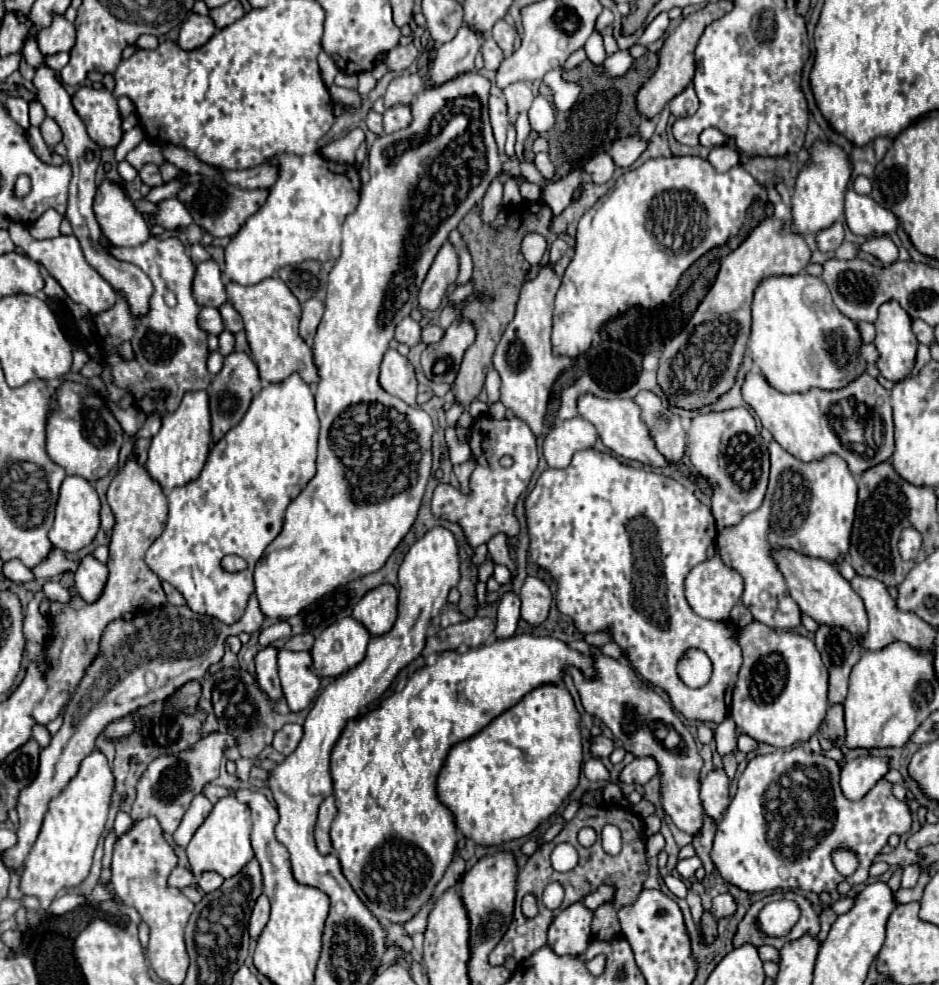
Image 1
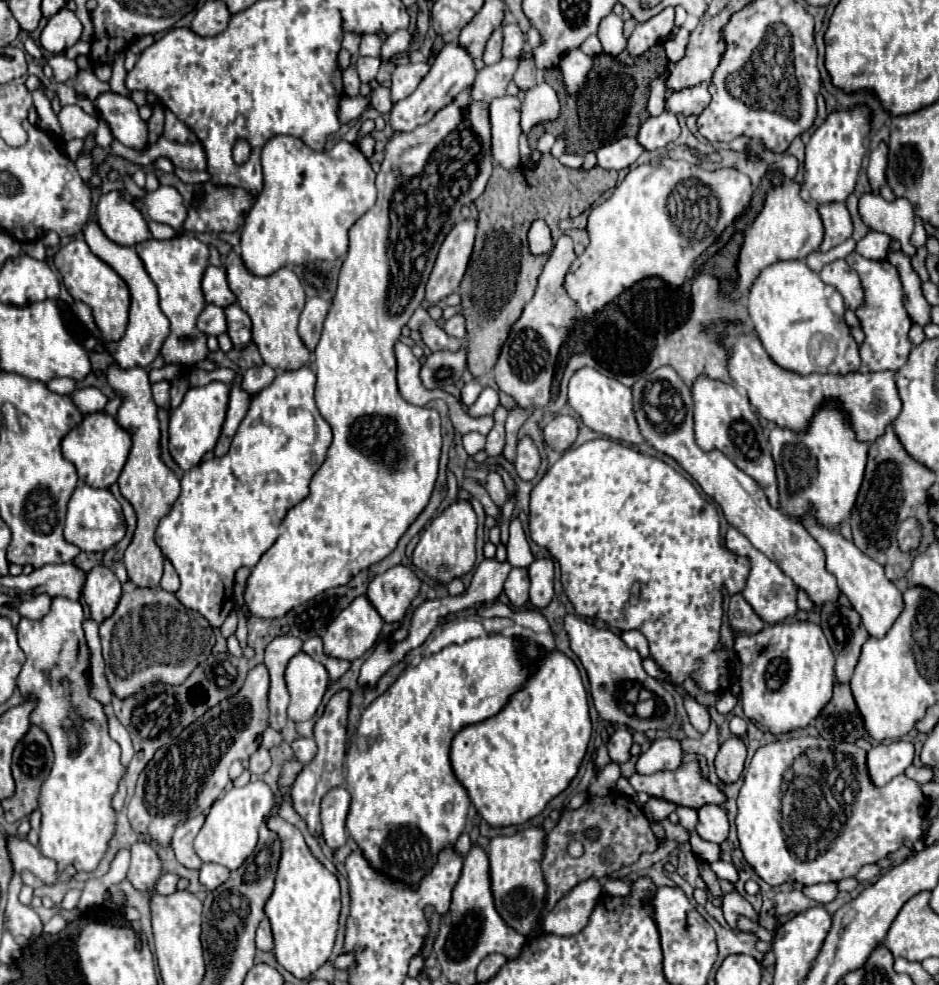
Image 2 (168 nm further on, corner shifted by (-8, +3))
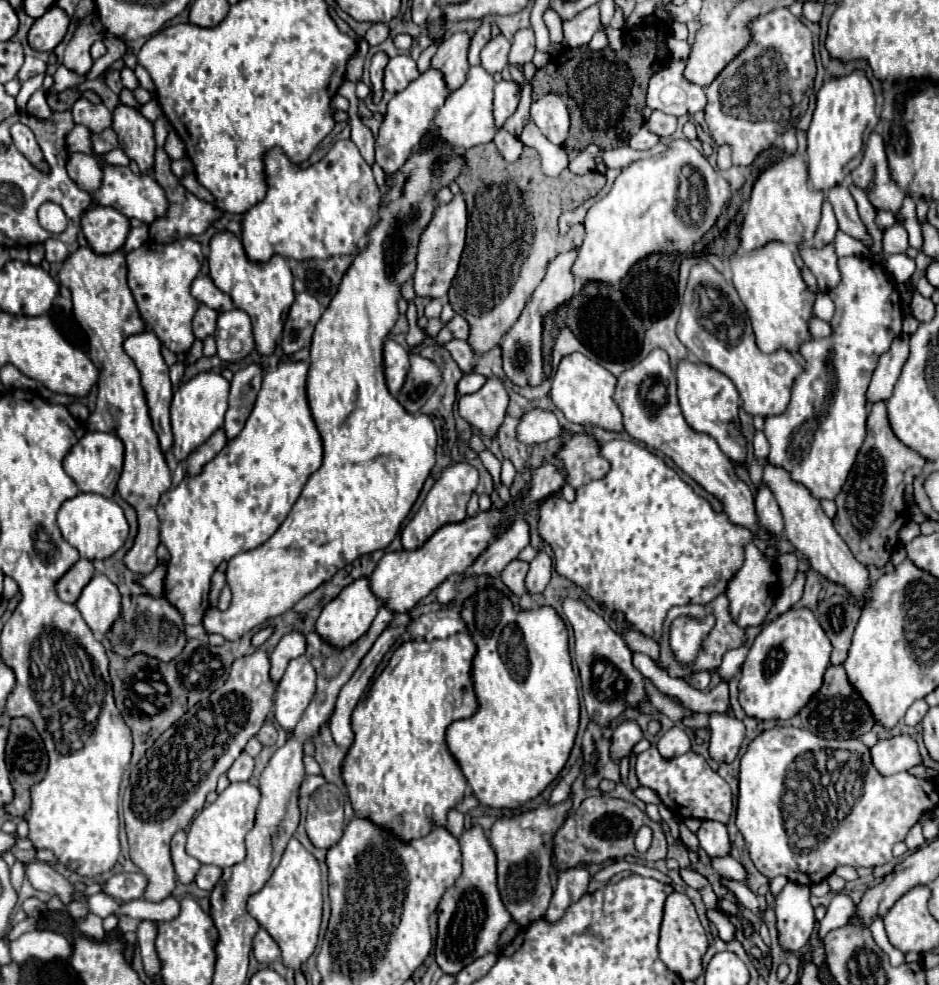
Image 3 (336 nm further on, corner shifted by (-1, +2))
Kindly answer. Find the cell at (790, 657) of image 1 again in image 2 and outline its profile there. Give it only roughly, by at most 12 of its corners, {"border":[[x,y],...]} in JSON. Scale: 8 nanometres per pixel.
{"border":[[817,623],[735,635],[743,711],[769,733],[829,703]]}

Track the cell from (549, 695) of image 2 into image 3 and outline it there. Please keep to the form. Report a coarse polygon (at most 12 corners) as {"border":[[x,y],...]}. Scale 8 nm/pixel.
{"border":[[466,600],[478,710],[446,744],[480,804],[556,780],[580,698],[554,608]]}

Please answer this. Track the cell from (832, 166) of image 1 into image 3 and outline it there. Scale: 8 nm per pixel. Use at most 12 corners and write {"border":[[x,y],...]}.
{"border":[[864,72],[816,94],[808,178],[828,192],[862,162],[874,92]]}

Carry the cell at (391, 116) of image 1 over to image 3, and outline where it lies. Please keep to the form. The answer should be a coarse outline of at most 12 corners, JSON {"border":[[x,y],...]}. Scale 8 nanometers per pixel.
{"border":[[430,66],[388,102],[376,138],[386,174],[406,162],[450,90]]}

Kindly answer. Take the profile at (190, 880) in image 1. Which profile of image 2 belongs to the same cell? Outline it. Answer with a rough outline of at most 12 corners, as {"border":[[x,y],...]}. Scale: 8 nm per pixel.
{"border":[[177,875],[159,877],[155,891],[159,895],[175,893]]}

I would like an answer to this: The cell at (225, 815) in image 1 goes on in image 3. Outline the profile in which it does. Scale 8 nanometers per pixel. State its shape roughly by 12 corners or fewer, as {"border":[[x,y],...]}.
{"border":[[232,782],[192,820],[186,852],[220,868],[244,860],[260,792]]}

